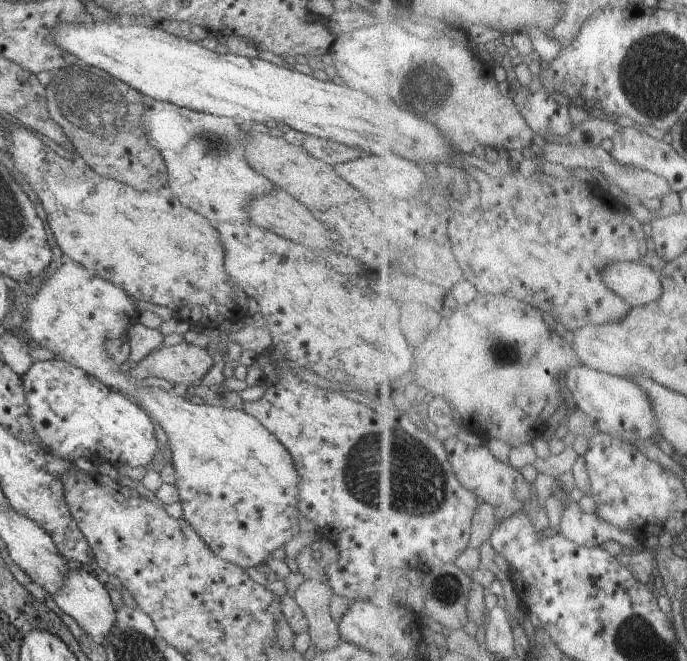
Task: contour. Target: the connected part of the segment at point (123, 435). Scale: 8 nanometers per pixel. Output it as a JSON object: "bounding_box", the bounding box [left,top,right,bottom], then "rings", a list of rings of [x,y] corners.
{"bounding_box":[22,360,160,468],"rings":[[[62,360],[36,361],[22,379],[34,432],[38,434],[50,458],[62,458],[74,463],[80,456],[98,456],[102,460],[108,460],[113,466],[128,464],[134,468],[149,468],[159,459],[160,446],[149,414],[80,367]]]}

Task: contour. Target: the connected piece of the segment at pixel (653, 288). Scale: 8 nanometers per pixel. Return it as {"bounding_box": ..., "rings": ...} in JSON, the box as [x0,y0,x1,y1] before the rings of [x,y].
{"bounding_box":[606,261,666,307],"rings":[[[628,261],[612,264],[606,274],[610,288],[624,296],[635,307],[652,304],[666,294],[661,272],[643,261]]]}

